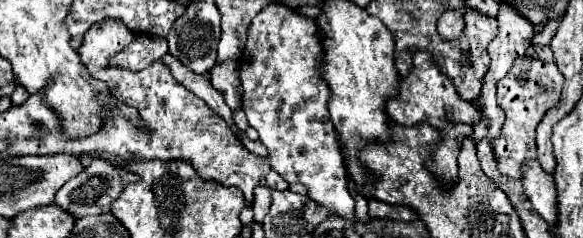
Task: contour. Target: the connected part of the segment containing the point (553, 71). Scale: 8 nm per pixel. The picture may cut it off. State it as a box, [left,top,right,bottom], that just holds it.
[493,56,563,180]

